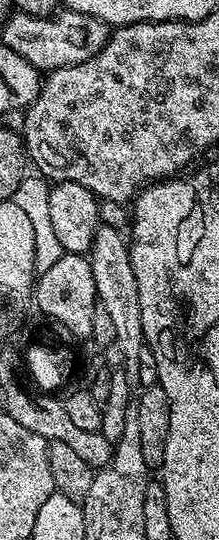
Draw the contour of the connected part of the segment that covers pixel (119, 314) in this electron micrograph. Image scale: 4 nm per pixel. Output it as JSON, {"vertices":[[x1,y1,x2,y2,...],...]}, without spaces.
{"vertices":[[106,224,98,225,92,246,87,253,87,259,94,275,95,290,98,305,107,311,111,322,114,323,116,343,120,345,123,353,121,371,126,375,130,388,140,387,139,359,140,351,144,348,142,334,142,307,139,306,139,288,135,282,135,272,131,267,128,241,122,231,109,227]]}

